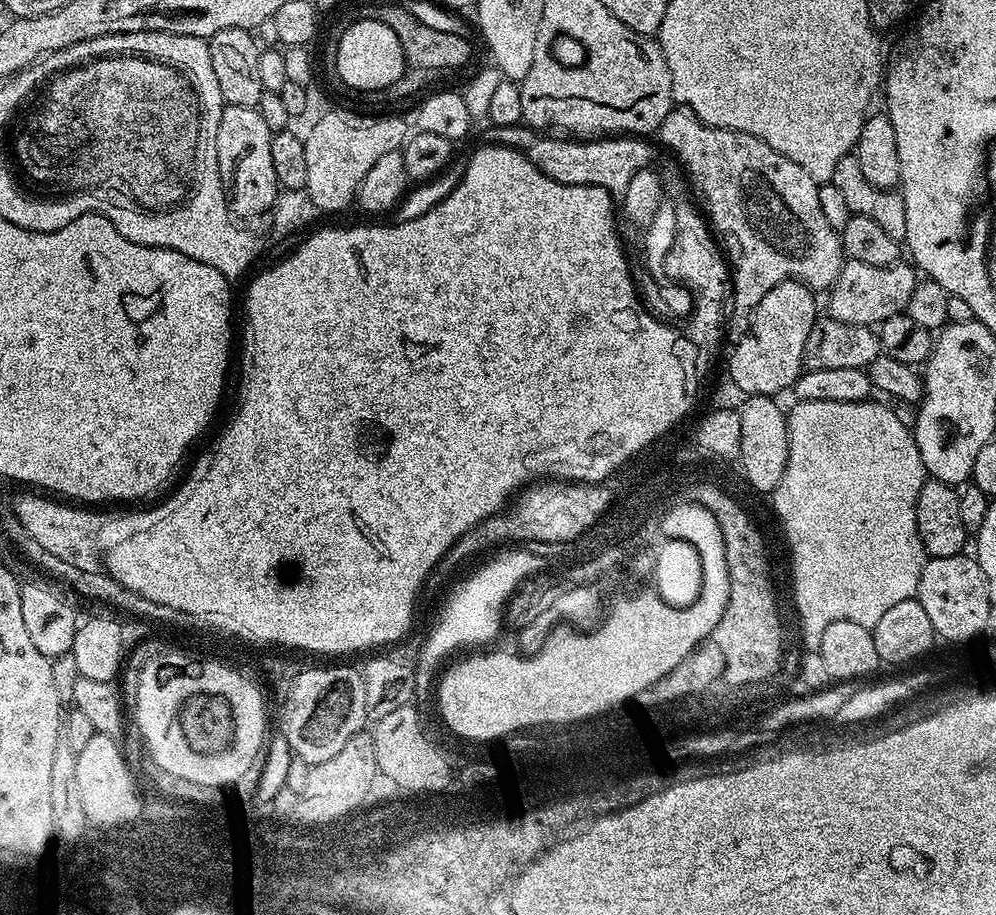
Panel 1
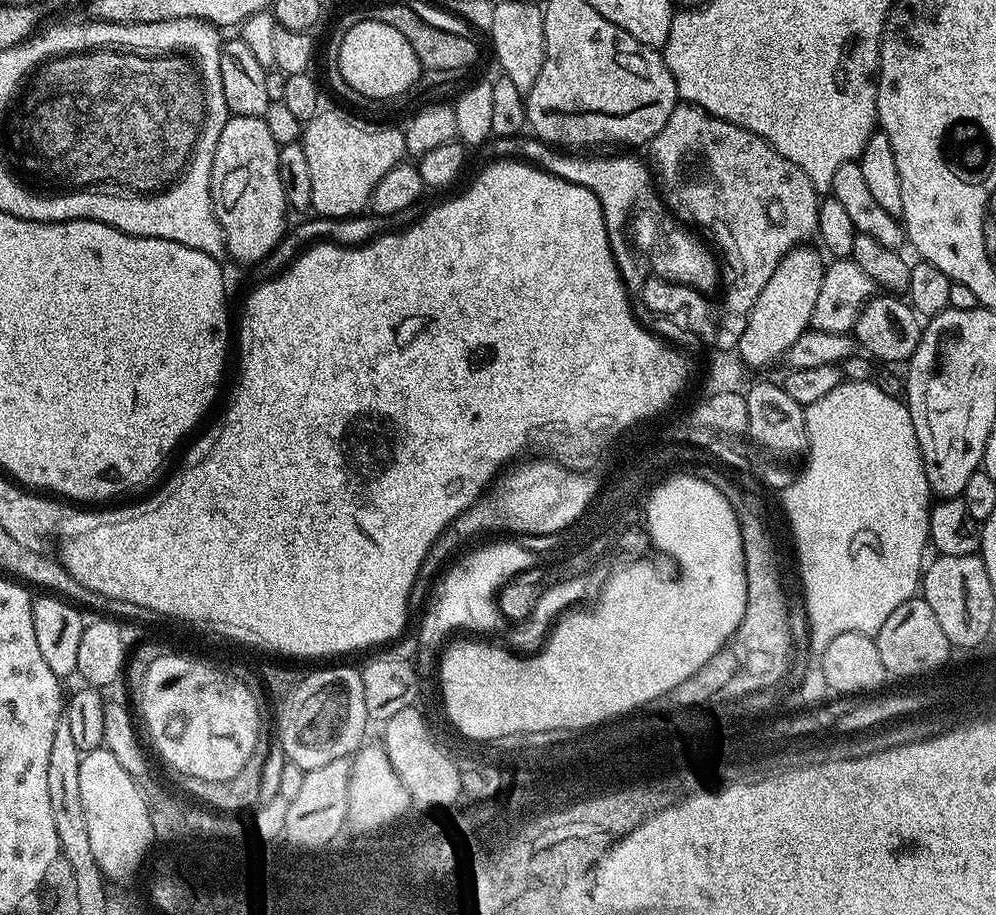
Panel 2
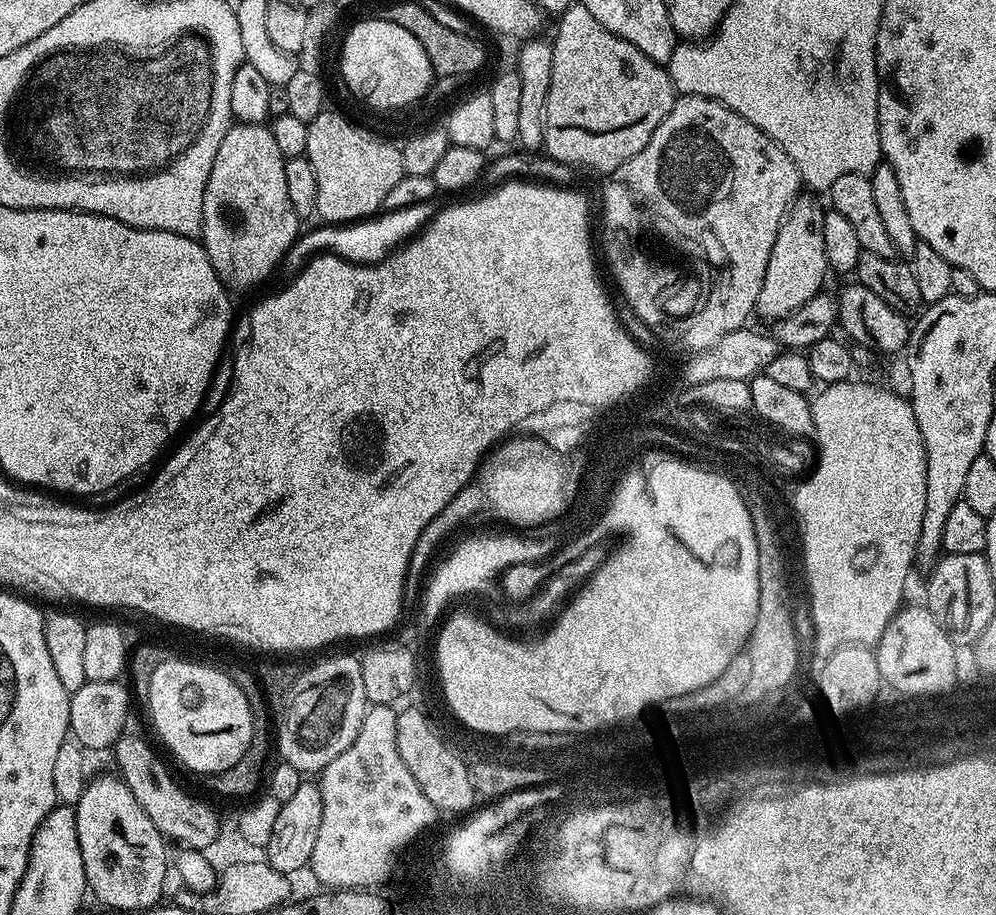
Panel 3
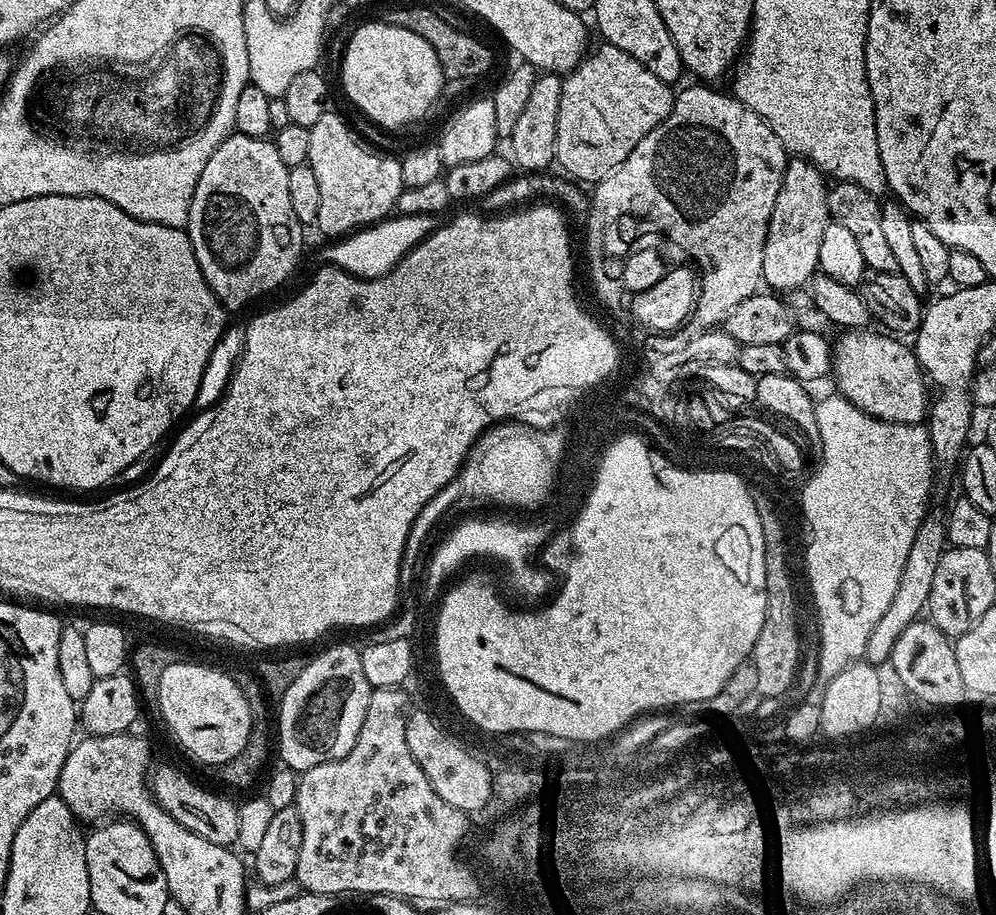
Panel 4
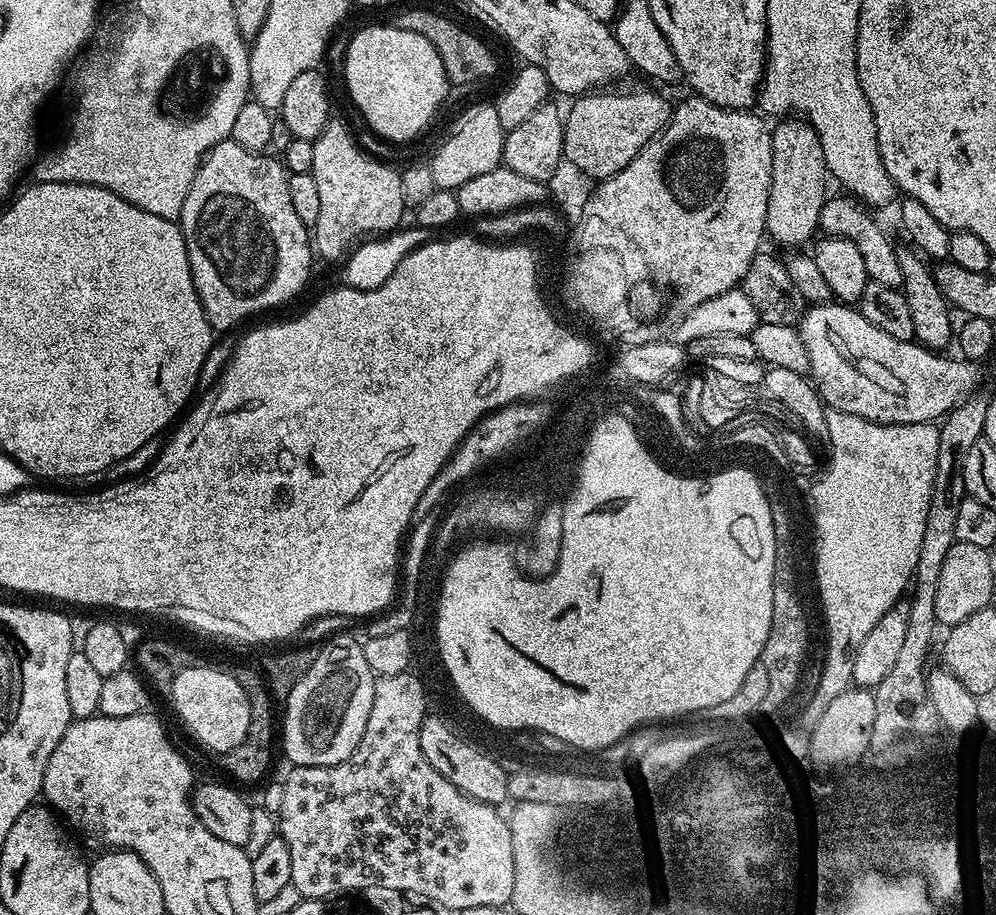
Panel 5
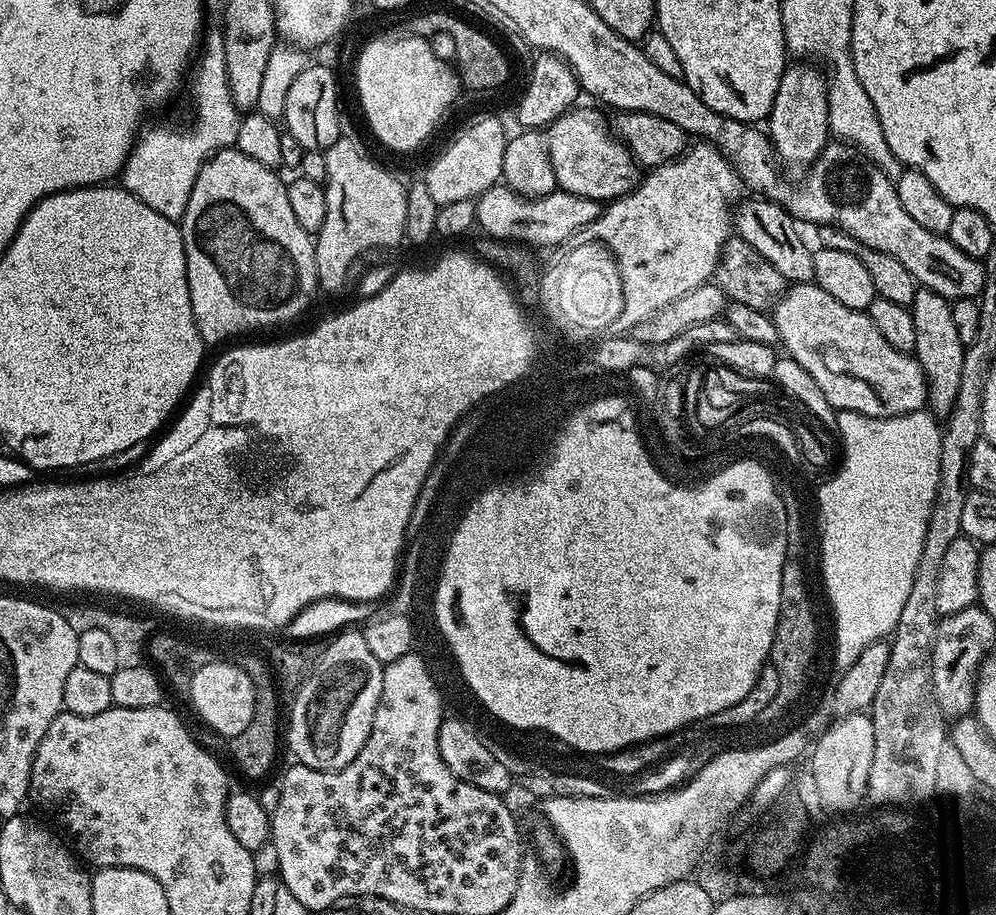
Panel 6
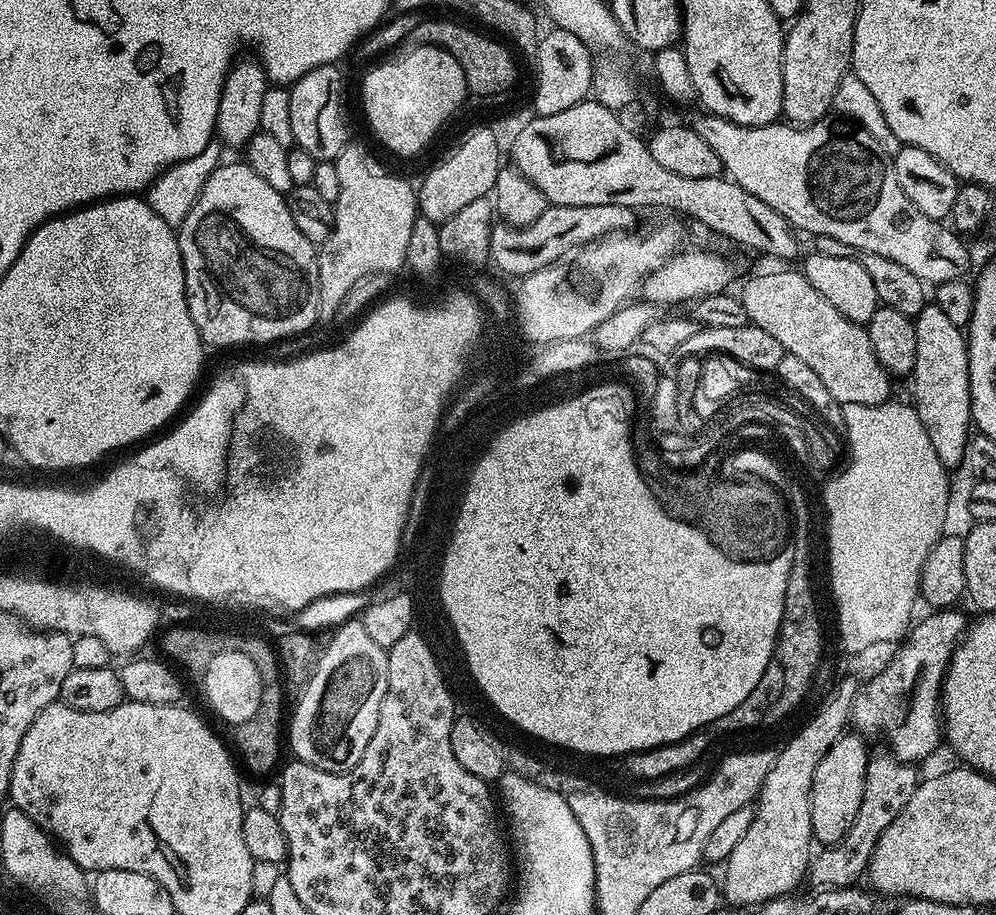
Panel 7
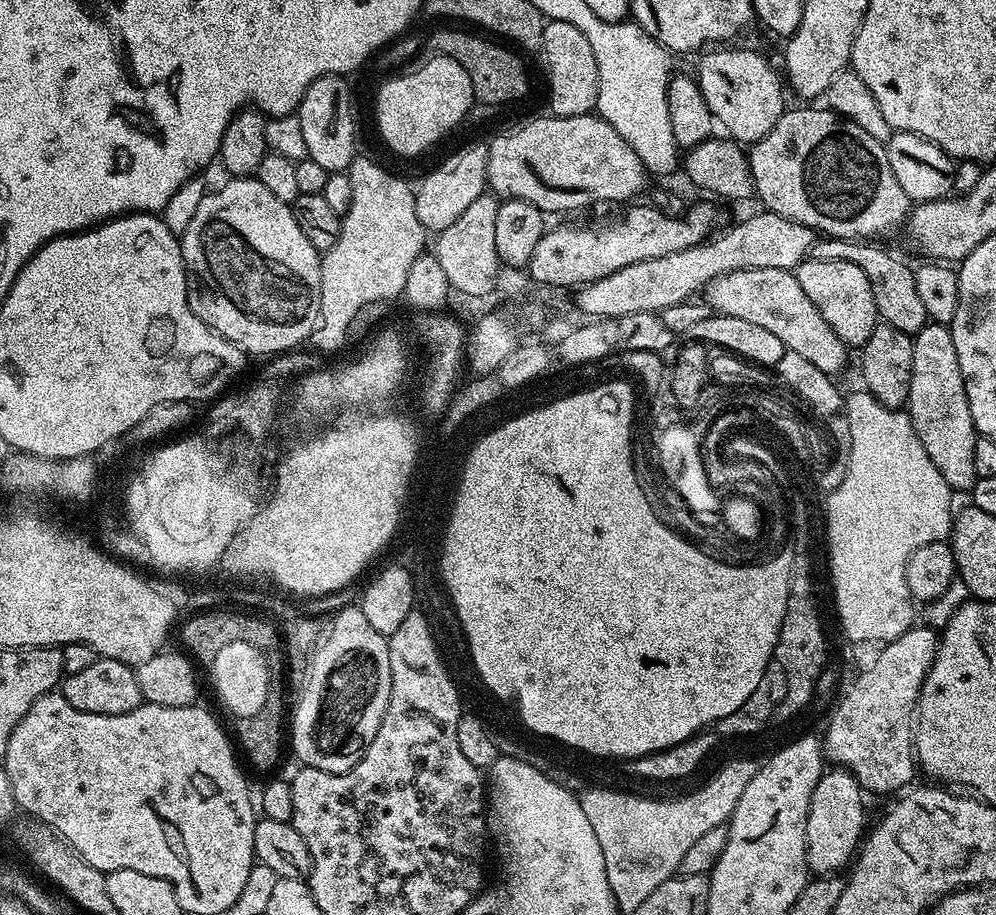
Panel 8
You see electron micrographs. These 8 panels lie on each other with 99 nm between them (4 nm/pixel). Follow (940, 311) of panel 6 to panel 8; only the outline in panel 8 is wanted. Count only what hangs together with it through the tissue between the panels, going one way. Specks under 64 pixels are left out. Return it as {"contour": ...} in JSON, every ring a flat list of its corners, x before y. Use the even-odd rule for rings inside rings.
{"contour":[[929,322,915,333,912,345,914,366,906,405,908,419,918,434,918,442,922,442,926,454,930,454,930,462,938,466,938,474,946,478,953,490,971,489,978,479,974,470,974,446,978,433,970,418,970,402,966,398,951,327]]}

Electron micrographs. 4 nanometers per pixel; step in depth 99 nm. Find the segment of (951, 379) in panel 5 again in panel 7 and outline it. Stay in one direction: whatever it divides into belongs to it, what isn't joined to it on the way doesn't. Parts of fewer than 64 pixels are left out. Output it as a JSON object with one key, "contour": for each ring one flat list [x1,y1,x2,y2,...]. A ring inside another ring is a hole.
{"contour":[[803,271,764,272,761,276,752,276,745,282,744,289,739,289,738,295,749,321,757,324,762,330,766,330,766,334,778,338,778,342,782,342,787,355,802,358,806,366,814,369,814,374,822,378,822,386,830,390,832,397,841,406,850,402,858,402,860,406,878,406,889,403,891,396,888,395,892,392,894,380,888,369,883,368,878,362,874,348,870,346,867,327,842,318,842,314,838,314,838,310,834,310,834,306,830,306,830,302,826,302,826,298,822,298,822,294,814,290,814,286,810,286]]}

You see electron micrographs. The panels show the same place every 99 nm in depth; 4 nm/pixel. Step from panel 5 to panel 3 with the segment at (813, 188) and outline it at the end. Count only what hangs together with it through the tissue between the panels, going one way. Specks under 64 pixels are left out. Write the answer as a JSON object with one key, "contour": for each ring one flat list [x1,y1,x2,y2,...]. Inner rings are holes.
{"contour":[[801,194,792,203,784,215,782,226,778,230,778,238,774,238,774,250,770,250,770,262,766,266,766,278,762,282,762,290,758,294,755,315,764,320,775,322,798,310,810,298,825,287,824,275,830,269,826,262,826,242,822,242,822,222,825,209,820,208,812,194]]}

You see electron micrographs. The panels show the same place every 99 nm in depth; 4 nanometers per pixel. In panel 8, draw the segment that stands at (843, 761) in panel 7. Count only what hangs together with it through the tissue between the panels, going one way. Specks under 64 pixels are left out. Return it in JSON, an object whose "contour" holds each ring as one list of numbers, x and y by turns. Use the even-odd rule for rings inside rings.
{"contour":[[833,767,821,775,806,818,806,858,813,873,836,874,853,863,866,832,864,799,864,789,845,768]]}

